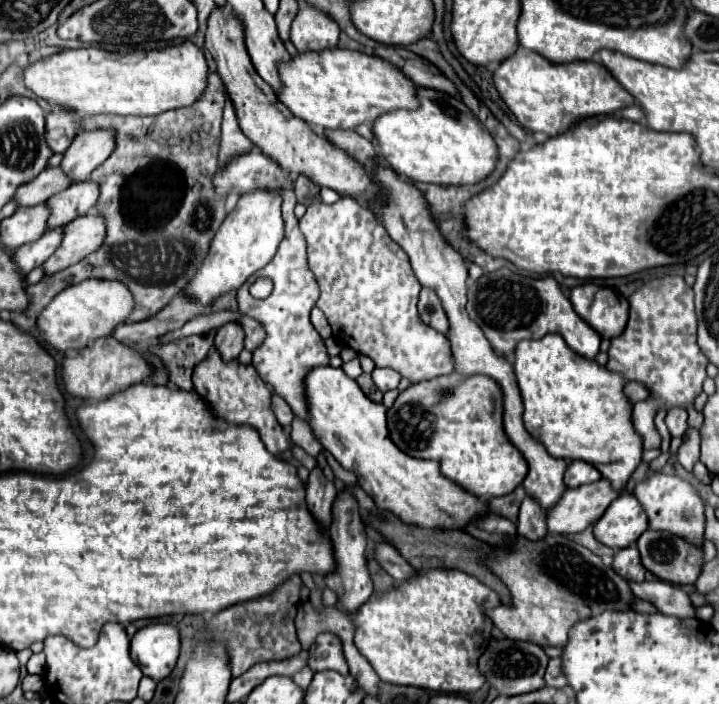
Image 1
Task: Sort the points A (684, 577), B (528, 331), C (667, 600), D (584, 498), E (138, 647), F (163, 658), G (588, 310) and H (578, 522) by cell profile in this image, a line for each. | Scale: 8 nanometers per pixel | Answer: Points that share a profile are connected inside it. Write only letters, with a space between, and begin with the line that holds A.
A
B
C
D H
E F
G

